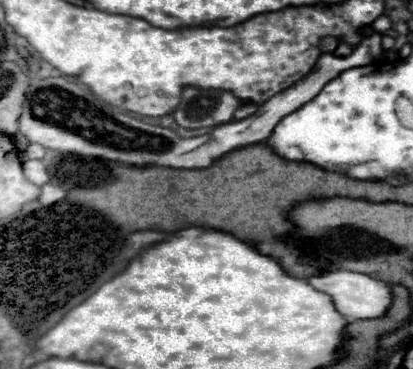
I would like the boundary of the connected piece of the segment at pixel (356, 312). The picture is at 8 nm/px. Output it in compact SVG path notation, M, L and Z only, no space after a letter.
M332 271L332 273L322 273L322 275L316 275L316 277L310 277L308 283L318 289L318 291L324 291L328 293L334 303L336 303L336 309L348 319L348 321L360 321L360 319L378 319L378 317L384 317L394 301L394 295L392 295L392 285L380 281L380 279L374 279L370 275L364 275L364 273L352 273L352 271Z

